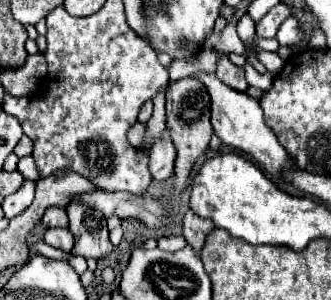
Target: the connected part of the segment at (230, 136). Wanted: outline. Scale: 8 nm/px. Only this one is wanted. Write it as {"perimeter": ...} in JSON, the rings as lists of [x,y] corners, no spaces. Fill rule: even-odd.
{"perimeter":[[[199,73],[199,77],[195,77],[195,79],[203,81],[203,85],[207,87],[207,91],[211,95],[211,125],[223,145],[251,155],[269,175],[283,169],[283,161],[291,161],[287,151],[279,145],[275,133],[271,133],[271,129],[265,125],[263,111],[261,111],[261,105],[257,99],[223,85],[215,75]]]}

